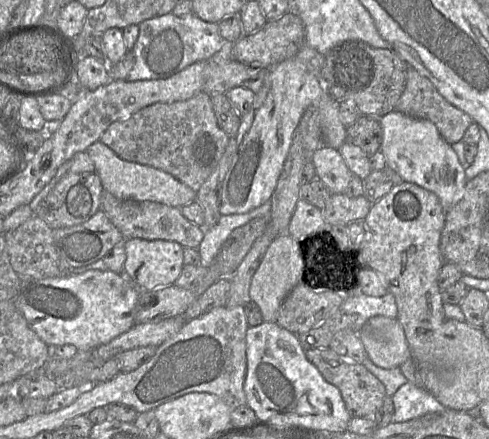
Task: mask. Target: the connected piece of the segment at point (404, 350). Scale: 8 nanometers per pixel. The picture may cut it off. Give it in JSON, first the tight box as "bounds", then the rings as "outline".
{"bounds":[358,316,412,368],"outline":[[[374,316],[358,333],[369,359],[378,367],[399,368],[412,358],[404,329],[398,319]]]}

